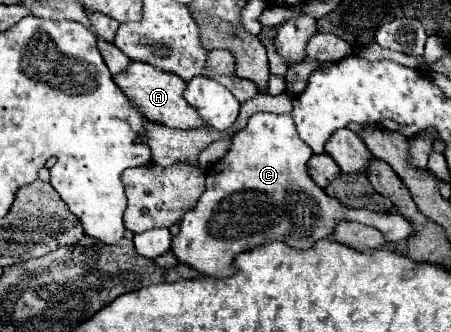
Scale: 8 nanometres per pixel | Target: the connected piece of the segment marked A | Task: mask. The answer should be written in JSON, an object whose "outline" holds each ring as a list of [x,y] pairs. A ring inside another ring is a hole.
{"outline":[[[133,61],[129,63],[129,67],[115,77],[117,87],[121,87],[121,91],[125,93],[125,97],[137,105],[137,109],[155,123],[167,125],[167,127],[175,127],[175,129],[211,129],[201,117],[199,113],[185,101],[183,93],[187,89],[187,83],[173,75],[173,73],[165,73],[165,71],[157,71],[147,63],[139,63]]]}

